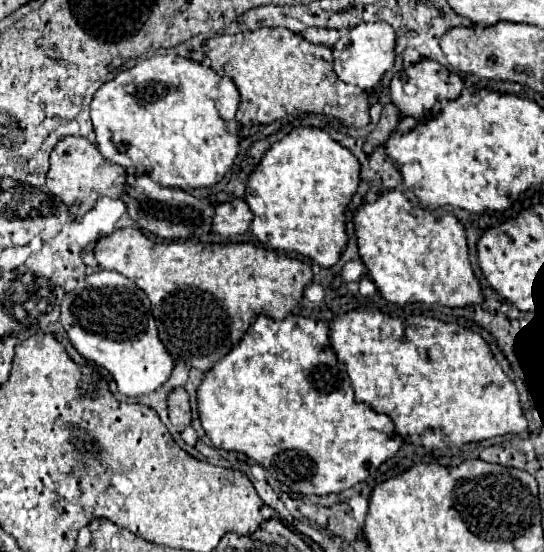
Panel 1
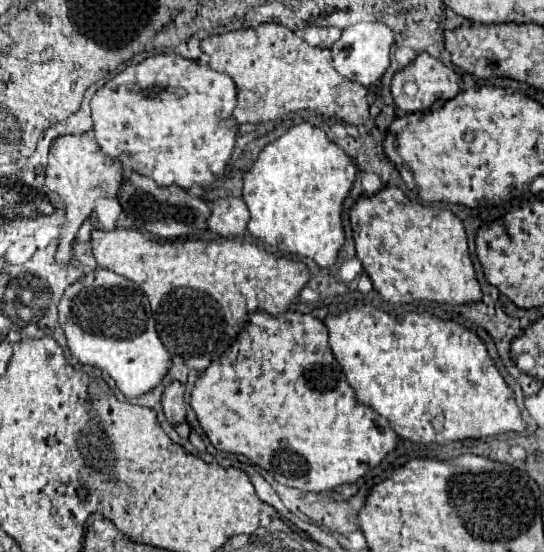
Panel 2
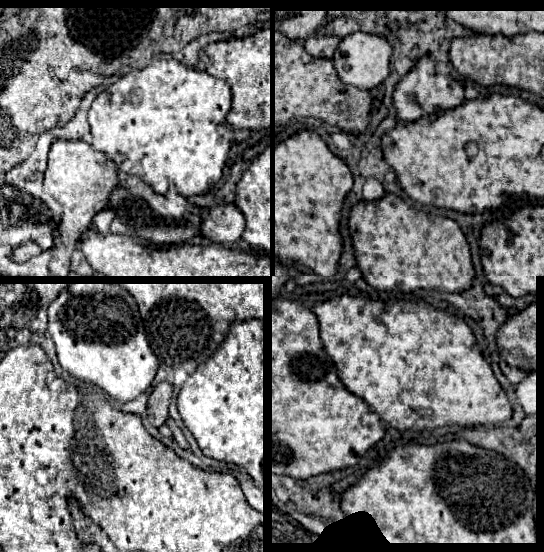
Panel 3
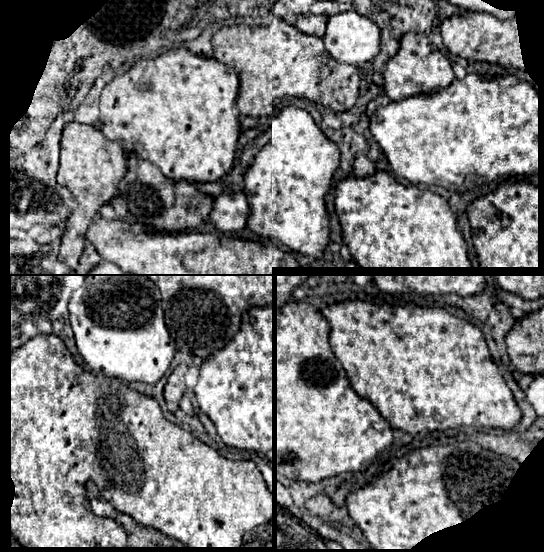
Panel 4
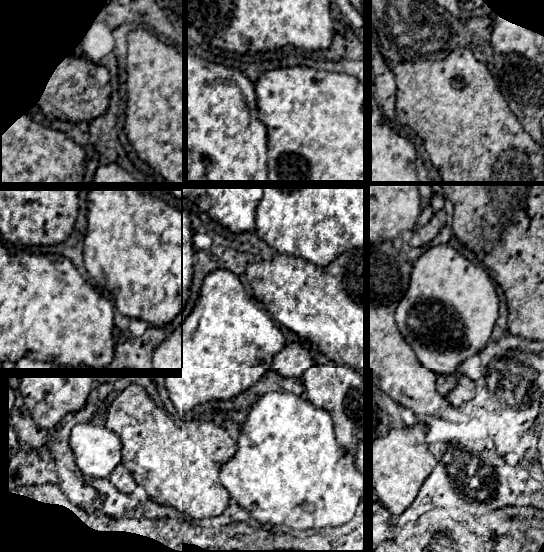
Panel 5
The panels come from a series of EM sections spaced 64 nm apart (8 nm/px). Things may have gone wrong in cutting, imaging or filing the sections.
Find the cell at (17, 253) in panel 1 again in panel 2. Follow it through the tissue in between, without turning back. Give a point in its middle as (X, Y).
(20, 253)

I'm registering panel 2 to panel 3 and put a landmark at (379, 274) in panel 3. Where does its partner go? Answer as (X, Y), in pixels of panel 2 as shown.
(377, 264)

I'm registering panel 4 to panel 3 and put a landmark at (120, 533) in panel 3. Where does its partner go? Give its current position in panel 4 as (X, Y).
(141, 520)

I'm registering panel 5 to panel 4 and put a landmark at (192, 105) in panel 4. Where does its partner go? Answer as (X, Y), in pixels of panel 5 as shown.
(271, 464)

